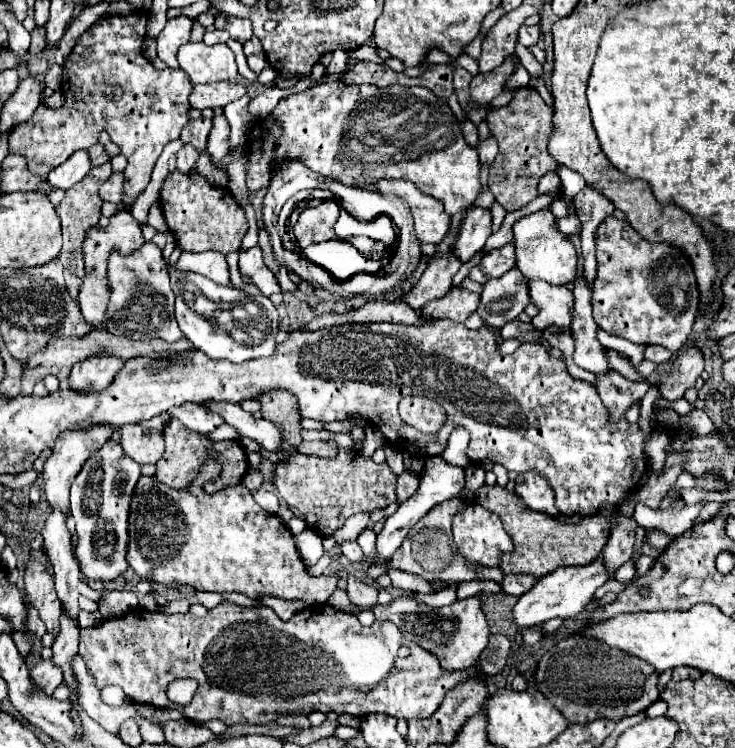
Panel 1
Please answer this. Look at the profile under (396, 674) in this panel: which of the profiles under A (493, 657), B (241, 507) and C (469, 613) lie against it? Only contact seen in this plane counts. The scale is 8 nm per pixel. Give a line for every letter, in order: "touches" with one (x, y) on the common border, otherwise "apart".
A: touches (483, 670)
B: touches (317, 604)
C: touches (424, 647)

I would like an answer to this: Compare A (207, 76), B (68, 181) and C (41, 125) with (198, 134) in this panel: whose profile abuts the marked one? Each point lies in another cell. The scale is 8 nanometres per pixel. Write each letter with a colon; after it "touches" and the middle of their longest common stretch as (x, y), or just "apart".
A: apart
B: apart
C: touches (183, 127)

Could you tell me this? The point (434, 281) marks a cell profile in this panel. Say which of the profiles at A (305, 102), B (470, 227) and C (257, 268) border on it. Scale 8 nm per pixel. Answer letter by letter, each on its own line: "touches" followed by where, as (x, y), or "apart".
A: touches (459, 211)
B: touches (457, 239)
C: apart

